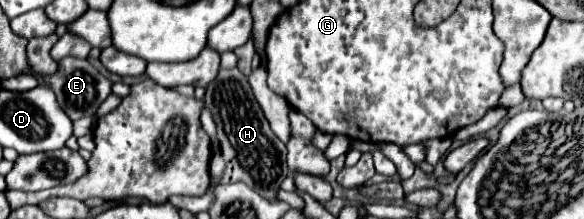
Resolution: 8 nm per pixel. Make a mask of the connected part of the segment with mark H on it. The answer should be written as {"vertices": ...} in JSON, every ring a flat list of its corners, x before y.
{"vertices":[[220,70,220,74,206,86,206,108,212,112,212,118,216,122,218,128,218,140,222,146,222,158,226,162,226,172,222,178,222,184,226,182,246,182,252,190,258,190,258,194,262,194,266,200,270,202,278,202,278,190,284,182,284,178,288,176,288,164,286,164,286,146,284,142,270,130,258,102,254,100,252,88,246,80,246,76,238,70]]}

